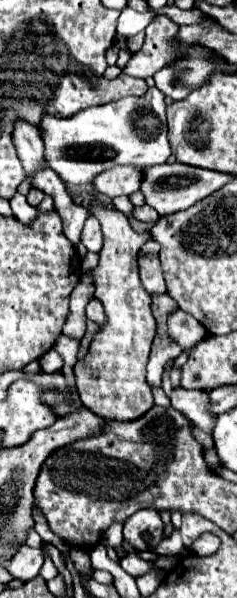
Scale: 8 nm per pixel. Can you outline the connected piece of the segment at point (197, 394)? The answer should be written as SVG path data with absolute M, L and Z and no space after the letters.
M174 388L170 394L172 408L188 416L192 422L196 422L202 430L208 434L212 432L216 418L208 414L208 396L206 392L200 390L184 390L184 388Z

